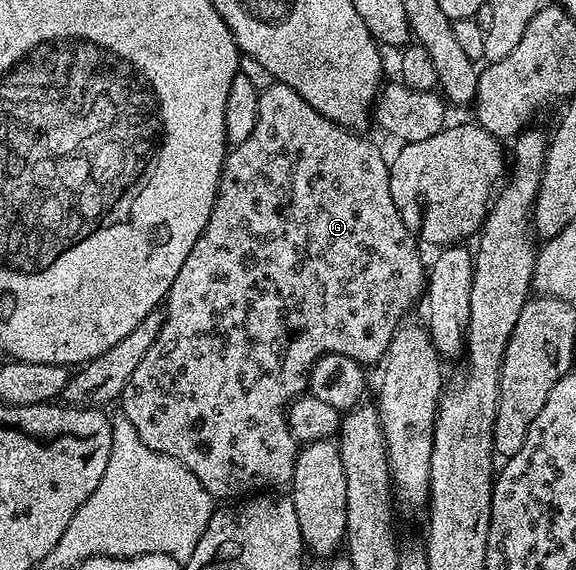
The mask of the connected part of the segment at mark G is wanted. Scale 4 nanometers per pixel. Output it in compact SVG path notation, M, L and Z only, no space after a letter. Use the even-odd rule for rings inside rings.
M274 81L268 88L260 92L260 96L258 97L258 121L254 121L254 133L250 133L250 137L246 137L246 141L242 141L242 145L231 148L231 150L225 154L222 173L220 174L218 189L216 190L216 200L212 206L210 217L206 221L206 229L202 229L198 241L194 241L194 249L190 249L186 261L182 261L182 269L178 269L178 277L174 277L174 285L170 285L170 289L166 296L166 302L162 307L164 312L164 324L158 333L158 337L154 341L154 345L150 345L150 350L146 352L146 357L142 357L138 369L134 369L134 374L131 375L123 395L121 395L118 400L119 406L124 406L121 407L122 413L128 418L130 425L134 425L134 433L138 433L142 445L154 449L160 455L165 455L166 457L176 460L176 462L184 466L190 473L194 473L194 477L198 477L198 481L208 490L213 500L236 501L241 497L248 497L253 493L263 492L265 489L283 488L280 487L283 483L284 486L291 484L298 444L288 428L288 405L293 399L298 399L301 395L305 394L308 386L308 370L316 364L318 357L329 355L330 353L342 353L346 357L350 357L362 365L369 365L368 363L379 364L381 360L383 360L384 354L388 352L388 346L394 337L394 333L400 327L400 324L405 322L407 315L404 314L411 309L412 302L414 302L419 295L421 298L421 296L425 294L426 263L420 260L419 249L421 250L421 248L418 246L416 236L412 234L410 229L406 229L406 225L402 221L402 217L394 205L394 199L390 197L390 177L388 176L388 168L390 166L389 160L386 158L386 155L384 159L383 153L380 152L370 140L364 138L368 137L355 131L350 131L347 127L339 127L334 121L322 117L322 113L318 113L318 109L314 109L306 101L302 101L302 97L298 97L298 93L294 93L294 89L290 89L290 85Z

